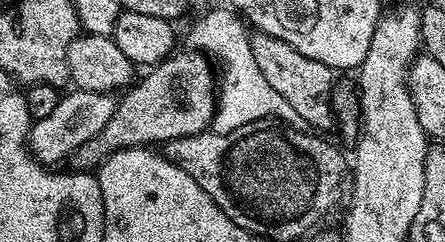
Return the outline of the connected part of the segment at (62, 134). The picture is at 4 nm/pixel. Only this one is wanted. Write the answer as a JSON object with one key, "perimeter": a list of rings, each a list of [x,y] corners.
{"perimeter":[[[66,91],[59,106],[47,118],[32,121],[27,147],[38,164],[57,166],[60,160],[68,161],[83,142],[88,142],[103,130],[116,110],[118,101],[107,92]]]}

